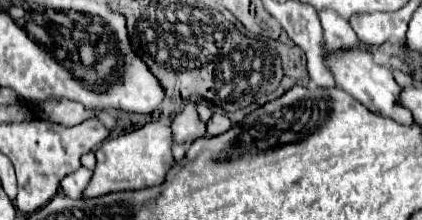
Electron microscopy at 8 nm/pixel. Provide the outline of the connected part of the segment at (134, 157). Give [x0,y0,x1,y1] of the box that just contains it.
[82,122,174,198]

